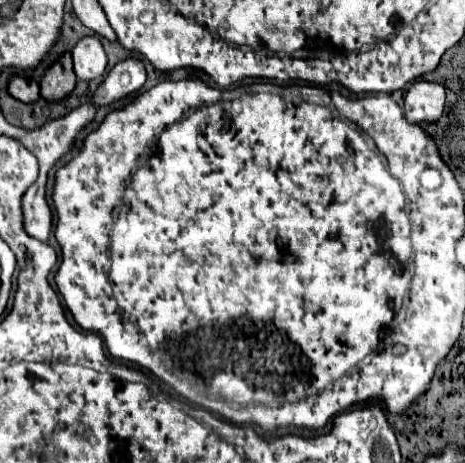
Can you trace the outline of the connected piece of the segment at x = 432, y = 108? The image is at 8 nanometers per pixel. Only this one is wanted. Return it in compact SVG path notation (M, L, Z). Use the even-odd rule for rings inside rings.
M416 80L404 98L406 120L434 122L444 110L444 86L438 82Z

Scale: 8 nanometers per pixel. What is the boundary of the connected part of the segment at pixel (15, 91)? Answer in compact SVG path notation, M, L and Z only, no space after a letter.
M14 74L8 82L8 92L20 102L34 102L40 98L40 84L34 78Z

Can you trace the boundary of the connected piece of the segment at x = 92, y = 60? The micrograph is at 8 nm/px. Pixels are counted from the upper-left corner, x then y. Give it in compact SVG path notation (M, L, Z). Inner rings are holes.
M84 36L72 50L74 72L80 80L102 76L106 70L106 52L96 36Z

